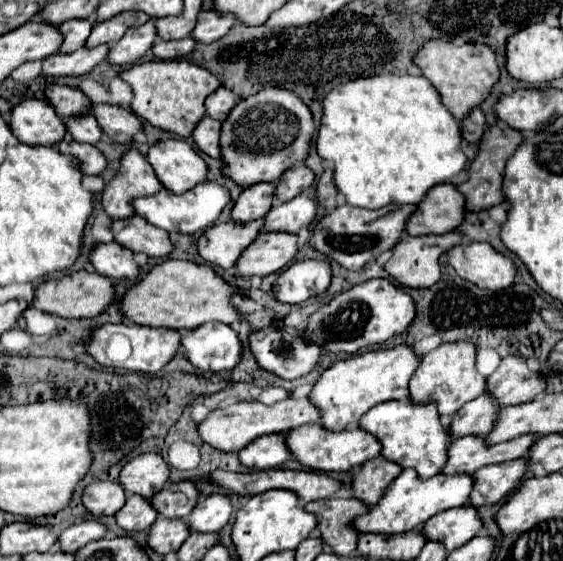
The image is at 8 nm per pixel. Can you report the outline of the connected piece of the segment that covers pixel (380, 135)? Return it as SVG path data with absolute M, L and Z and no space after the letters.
M381 74L355 78L335 86L321 106L323 116L315 148L323 160L333 162L333 182L351 206L375 210L391 202L417 204L431 186L445 182L465 168L467 158L461 152L459 126L441 104L437 90L423 76Z

